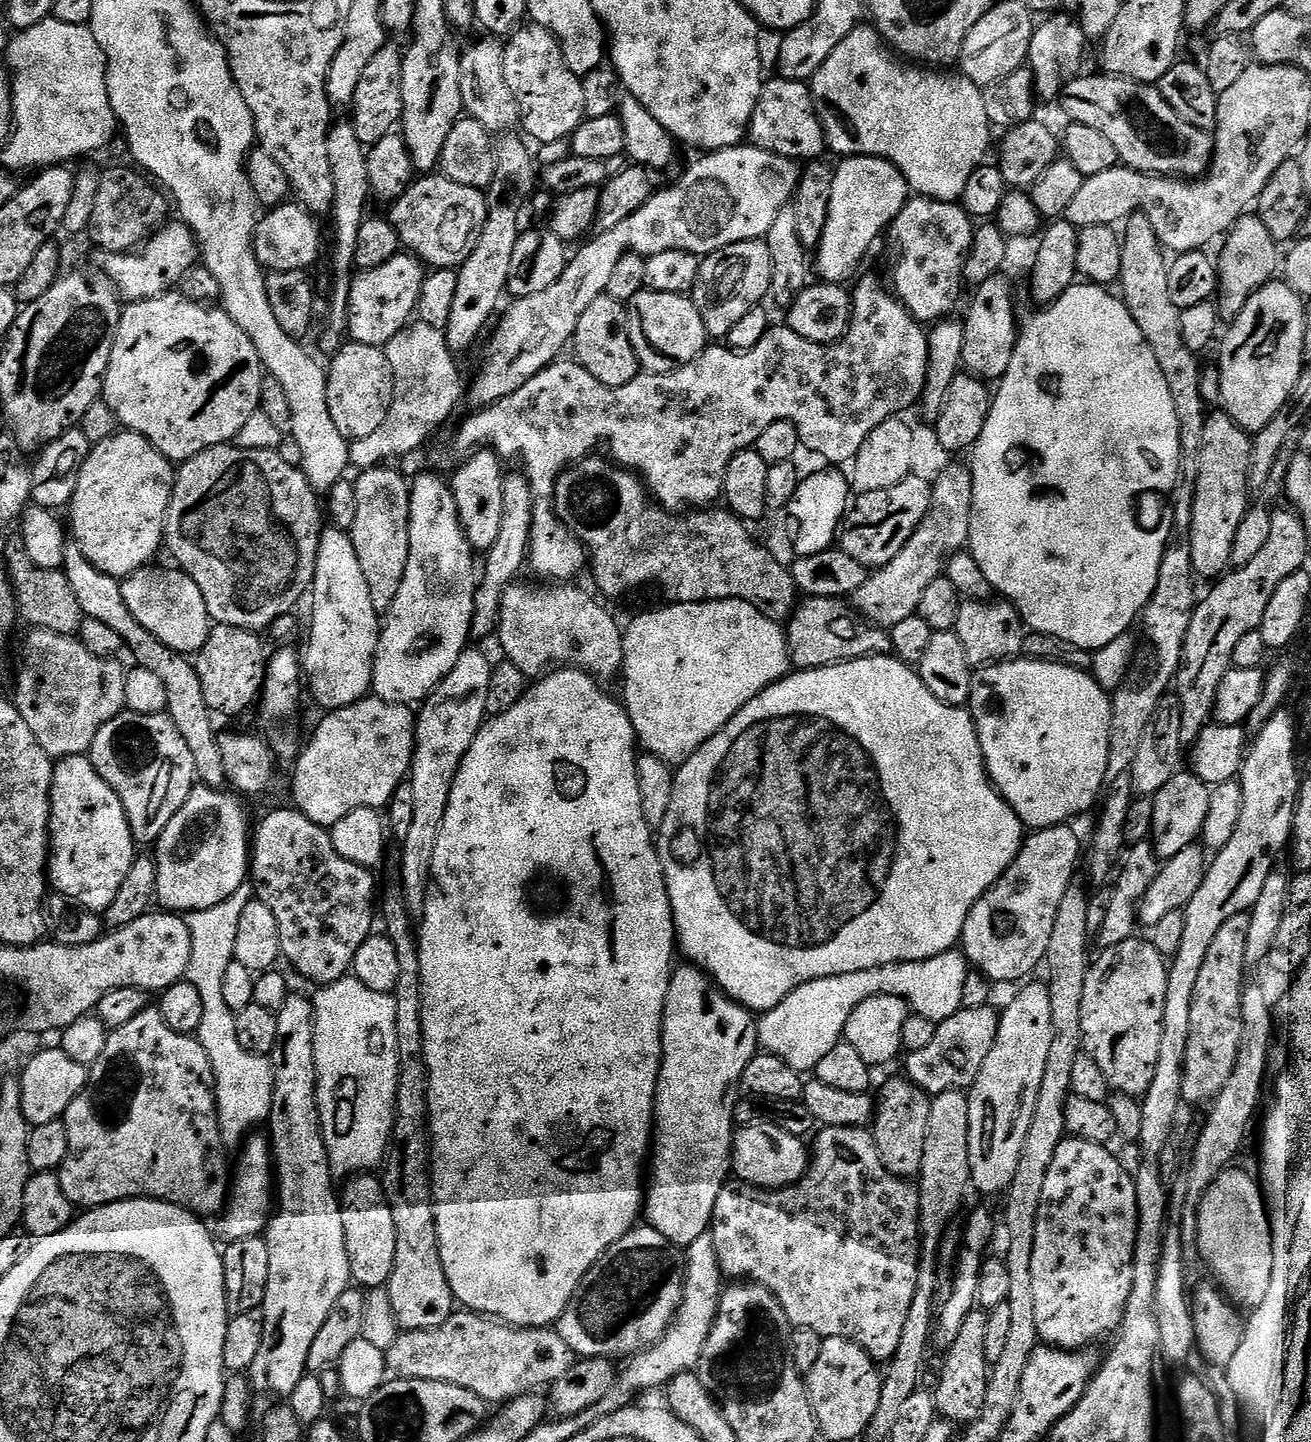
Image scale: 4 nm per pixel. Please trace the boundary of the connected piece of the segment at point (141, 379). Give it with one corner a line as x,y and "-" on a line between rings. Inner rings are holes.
165,294
153,300
137,300
129,303
121,311
120,329
114,342
110,366
104,375
102,399
110,406
110,410
114,410
117,421
127,431
137,432
138,435
144,436
168,460
183,462
202,454
207,448
216,448
220,444
235,441
238,430
242,430
242,426
246,426
246,422
250,422
250,414
261,411
260,399
264,393
265,379
264,363
254,342
250,340
246,330
242,330
242,326
238,326
238,322
234,322
228,316
223,307
205,306
201,301
183,294

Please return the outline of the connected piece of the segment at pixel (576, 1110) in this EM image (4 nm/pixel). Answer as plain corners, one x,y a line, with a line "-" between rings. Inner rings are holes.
564,668
564,669
561,669
561,670
554,670
554,671
551,671
551,672
550,672
550,673
549,673
549,674
548,674
548,675
545,675
545,676
544,676
544,677
543,677
543,678
540,678
540,679
537,679
537,680
536,680
536,681
535,681
535,683
533,683
533,684
532,684
532,685
531,685
531,687
529,687
529,689
528,689
528,691
527,691
527,692
525,692
525,694
524,694
524,696
523,696
523,697
522,697
522,699
521,699
521,700
520,700
520,701
519,701
519,702
518,702
518,706
510,706
510,710
506,710
506,711
505,711
505,712
504,712
504,713
502,713
502,715
501,715
501,716
493,716
493,717
491,717
491,719
489,719
489,720
488,720
488,721
487,721
487,723
485,723
485,725
484,725
484,727
483,727
483,728
481,728
481,730
480,730
480,733
478,733
478,735
476,735
476,737
475,737
475,738
474,738
474,742
473,742
473,743
472,743
472,745
471,745
471,746
470,746
470,750
469,750
469,751
468,751
468,753
467,753
467,754
466,754
466,758
465,758
465,759
464,759
464,761
463,761
463,762
462,762
462,766
461,766
461,767
460,767
460,769
459,769
459,770
458,770
458,774
457,774
457,775
456,775
456,777
455,777
455,778
454,778
454,786
453,786
453,787
452,787
452,789
451,789
451,790
450,790
450,802
449,802
449,803
448,803
448,805
447,805
447,806
446,806
446,818
445,818
445,819
444,819
444,821
443,821
443,822
442,822
442,834
438,834
438,846
437,846
437,847
436,847
436,849
435,849
435,850
434,850
434,862
433,862
433,863
432,863
432,879
431,879
431,881
430,881
430,884
431,884
431,887
429,887
429,890
428,890
428,902
427,902
427,905
426,905
426,907
425,907
425,909
424,909
424,911
423,911
423,913
422,913
422,919
424,919
424,921
422,921
422,922
421,922
421,924
420,924
420,921
419,921
419,924
418,924
418,943
419,943
419,945
420,945
420,993
421,993
421,994
422,994
422,1034
423,1034
423,1035
424,1035
424,1053
425,1053
425,1054
426,1054
426,1066
427,1066
427,1067
428,1067
428,1130
429,1130
429,1133
430,1133
430,1171
431,1171
431,1173
432,1173
432,1198
433,1198
433,1201
435,1201
435,1203
434,1203
434,1218
435,1218
435,1219
436,1219
436,1233
437,1233
437,1234
438,1234
438,1250
439,1250
439,1251
440,1251
440,1257
441,1257
441,1258
442,1258
442,1266
443,1266
443,1267
444,1267
444,1269
445,1269
445,1270
446,1270
446,1278
447,1278
447,1279
448,1279
448,1281
449,1281
449,1282
450,1282
450,1290
451,1290
451,1291
452,1291
452,1294
453,1294
453,1297
455,1297
455,1299
456,1299
456,1300
457,1300
457,1301
459,1301
459,1303
460,1303
460,1300
461,1300
461,1302
462,1302
462,1303
464,1303
464,1304
461,1304
461,1305
463,1305
463,1307
464,1307
464,1308
465,1308
465,1309
468,1309
468,1310
471,1310
471,1311
474,1311
474,1312
478,1312
478,1313
481,1313
481,1314
487,1314
487,1315
488,1315
488,1316
489,1316
489,1317
492,1317
492,1318
495,1318
495,1319
497,1319
497,1320
499,1320
499,1321
500,1321
500,1323
501,1323
501,1324
511,1324
511,1325
512,1325
512,1327
514,1327
514,1328
547,1328
547,1327
549,1327
549,1326
552,1326
552,1325
555,1325
555,1323
556,1323
556,1321
557,1321
557,1320
559,1320
559,1319
560,1319
560,1316
561,1316
561,1315
562,1315
562,1314
563,1314
563,1312
564,1312
564,1311
565,1311
565,1310
566,1310
566,1306
567,1306
567,1305
568,1305
568,1303
569,1303
569,1302
570,1302
570,1298
571,1298
571,1297
572,1297
572,1295
573,1295
573,1294
574,1294
574,1290
578,1290
578,1286
579,1286
579,1285
580,1285
580,1283
581,1283
581,1282
582,1282
582,1278
583,1278
583,1277
584,1277
584,1275
585,1275
585,1274
586,1274
586,1273
587,1273
587,1272
588,1272
588,1271
590,1271
590,1270
591,1270
591,1269
592,1269
592,1268
593,1268
593,1267
594,1267
594,1266
595,1266
595,1264
596,1264
596,1263
597,1263
597,1262
598,1262
598,1258
602,1258
602,1254
606,1254
606,1250
610,1250
610,1246
614,1246
614,1242
618,1242
618,1238
622,1238
622,1237
623,1237
623,1236
624,1236
624,1235
626,1235
626,1233
628,1233
628,1232
629,1232
629,1230
630,1230
630,1229
631,1229
631,1228
635,1228
635,1227
637,1227
637,1224
638,1224
638,1221
639,1221
639,1220
636,1220
636,1219
638,1219
638,1218
639,1218
639,1219
641,1219
641,1216
642,1216
642,1209
643,1209
643,1206
644,1206
644,1197
645,1197
645,1195
646,1195
646,1168
645,1168
645,1165
647,1165
647,1164
648,1164
648,1163
649,1163
649,1160
650,1160
650,1149
651,1149
651,1147
652,1147
652,1137
653,1137
653,1135
654,1135
654,1121
655,1121
655,1118
656,1118
656,1083
657,1083
657,1082
658,1082
658,1078
659,1078
659,1077
660,1077
660,1063
661,1063
661,1062
662,1062
662,1058
663,1058
663,1057
664,1057
664,1055
663,1055
663,1054
662,1054
662,1030
663,1030
663,1029
664,1029
664,1003
665,1003
665,1002
666,1002
666,998
667,998
667,997
668,997
668,987
669,987
669,986
670,986
670,978
671,978
671,977
672,977
672,973
673,973
673,971
674,971
674,963
673,963
673,964
672,964
672,955
674,955
674,954
675,954
675,955
677,955
677,952
678,952
678,941
677,941
677,939
676,939
676,923
675,923
675,922
674,922
674,918
673,918
673,917
672,917
672,907
671,907
671,906
670,906
670,894
669,894
669,893
668,893
668,887
667,887
667,886
666,886
666,878
665,878
665,877
664,877
664,867
663,867
663,866
662,866
662,862
661,862
661,861
660,861
660,850
659,850
659,847
658,847
658,844
657,844
657,841
656,841
656,840
655,840
655,839
654,839
654,829
653,829
653,828
652,828
652,827
650,827
650,825
648,825
648,823
647,823
647,822
646,822
646,814
645,814
645,813
644,813
644,811
643,811
643,810
642,810
642,790
641,790
641,789
640,789
640,787
639,787
639,786
638,786
638,770
637,770
637,769
636,769
636,761
637,761
637,759
638,759
638,741
637,741
637,738
636,738
636,731
635,731
635,730
634,730
634,726
633,726
633,725
632,725
632,723
631,723
631,722
630,722
630,718
629,718
629,717
628,717
628,710
627,710
627,708
625,708
625,707
624,707
624,705
623,705
623,703
621,703
621,701
620,701
620,700
619,700
619,699
617,699
617,697
616,697
616,700
615,700
615,698
614,698
614,697
612,697
612,696
611,696
611,694
610,694
610,693
608,693
608,692
604,692
604,688
603,688
603,687
604,687
604,688
605,688
605,685
604,685
604,684
603,684
603,683
601,683
601,681
600,681
600,680
599,680
599,679
597,679
597,677
595,677
595,676
593,676
593,675
592,675
592,673
591,673
591,672
586,672
586,671
583,671
583,670
579,670
579,669
573,669
573,668

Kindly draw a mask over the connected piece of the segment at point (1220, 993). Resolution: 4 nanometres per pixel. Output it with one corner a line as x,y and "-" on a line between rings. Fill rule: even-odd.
1249,913
1234,914
1234,918
1218,930
1202,961
1202,970
1194,986
1194,1002
1190,1002
1190,1039
1186,1042
1186,1066
1182,1074
1182,1101
1185,1105
1214,1101
1234,1073
1242,1039
1242,1000
1246,987
1244,971
1249,930

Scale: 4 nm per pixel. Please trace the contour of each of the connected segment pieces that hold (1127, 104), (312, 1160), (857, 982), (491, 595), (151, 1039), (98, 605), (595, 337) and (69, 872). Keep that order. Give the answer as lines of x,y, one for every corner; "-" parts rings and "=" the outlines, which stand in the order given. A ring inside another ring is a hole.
1081,74
1065,86
1062,93
1064,112
1071,123
1091,126
1106,134
1120,155
1120,164
1125,168
1133,168
1136,172
1147,172
1153,176
1170,176
1182,180
1195,180
1203,177
1212,166
1214,136
1212,132
1198,130
1198,126
1190,126
1178,114
1174,114
1174,106
1162,98
1159,87
1150,84
1139,84
1136,80
1122,80
1118,76
1099,74
1087,76
=
289,994
286,998
286,1006
282,1006
282,1010
276,1013
276,1017
278,1018
278,1042
274,1046
270,1057
272,1066
272,1109
266,1121
266,1132
272,1145
274,1184
278,1189
278,1203
275,1205
266,1229
266,1239
270,1250
270,1279
266,1281
266,1298
263,1307
266,1330
262,1330
262,1347
258,1349
258,1355
254,1358
254,1366
250,1369
250,1383
257,1393
269,1392
272,1396
288,1398
291,1397
292,1392
298,1386
298,1382
302,1382
302,1378
308,1372
306,1357
310,1354
310,1346
314,1342
314,1337
318,1334
318,1330
322,1330
330,1310
334,1310
334,1302
338,1302
338,1298
342,1298
342,1294
353,1283
353,1279
350,1274
350,1258
346,1254
346,1234
342,1234
342,1210
340,1209
338,1188
332,1185
334,1173
330,1166
328,1147
324,1141
324,1126
320,1122
320,1103
316,1097
316,1047
314,1046
316,1010
313,1001
309,997
307,1000
304,996
=
963,951
943,952
934,958
905,964
887,964
874,970
812,980
798,986
778,1006
763,1013
758,1020
758,1044
769,1056
782,1058
801,1074
811,1073
844,1040
844,1027
856,1007
875,996
897,996
922,1018
942,1021
964,1007
962,988
970,971
=
523,474
505,475
502,486
502,531
498,534
498,542
494,542
491,551
486,554
482,564
482,575
476,586
474,598
474,618
472,619
471,639
484,640
497,631
500,623
500,607
502,598
511,584
517,583
520,567
525,567
528,550
532,542
532,515
534,514
534,498
528,477
=
150,1006
138,1018
126,1022
126,1026
118,1026
111,1029
106,1042
106,1050
102,1050
102,1058
98,1058
96,1064
91,1065
88,1074
88,1085
70,1102
70,1106
64,1111
64,1125
68,1135
68,1153
64,1164
58,1169
58,1175
62,1182
62,1190
66,1198
81,1209
91,1210
101,1208
104,1204
117,1204
119,1200
164,1200
168,1204
177,1204
187,1212
193,1212
201,1218
219,1217
223,1213
230,1191
230,1164
228,1168
228,1152
218,1122
218,1110
216,1109
216,1083
210,1066
210,1058
206,1050
200,1045
195,1035
183,1036
170,1026
166,1026
166,1018
162,1018
159,1007
=
82,554
65,555
62,569
65,578
70,582
74,590
74,596
78,598
78,606
82,606
85,617
89,620
103,622
110,626
110,630
116,631
124,639
125,649
130,653
137,665
153,674
158,674
159,680
166,686
166,698
168,699
167,715
171,716
174,726
178,726
178,734
186,738
186,746
190,746
190,754
194,754
194,770
197,781
205,789
229,787
226,778
226,766
222,762
222,750
218,735
217,721
214,714
206,706
206,698
202,694
202,682
196,673
196,665
183,652
176,652
166,642
154,638
138,618
130,612
130,606
126,604
126,598
122,596
121,581
115,576
98,570
=
607,294
594,298
594,302
590,302
590,306
586,306
586,314
582,314
582,318
578,318
574,337
575,348
575,359
578,363
590,374
594,374
594,378
598,378
598,382
602,382
606,386
611,388
626,386
626,382
641,375
640,360
632,345
630,312
625,301
615,300
=
87,755
82,756
65,756
52,769
52,817
48,823
48,835
50,837
50,855
48,857
48,879
51,887
56,888
68,900
73,900
73,905
79,906
81,909
104,913
110,906
110,902
114,902
114,898
118,898
118,889
122,886
122,882
126,882
126,874
130,874
130,866
138,855
138,845
132,839
132,831
130,830
130,822
126,810
122,806
122,802
118,798
118,794
114,794
114,790
110,790
110,786
98,774
98,770
92,764
91,759

